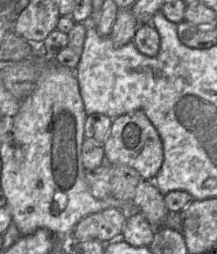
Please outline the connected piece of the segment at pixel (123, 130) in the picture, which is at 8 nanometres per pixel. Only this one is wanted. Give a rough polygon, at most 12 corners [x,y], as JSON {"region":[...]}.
{"region":[[137,110],[112,120],[105,163],[154,179],[162,140]]}

